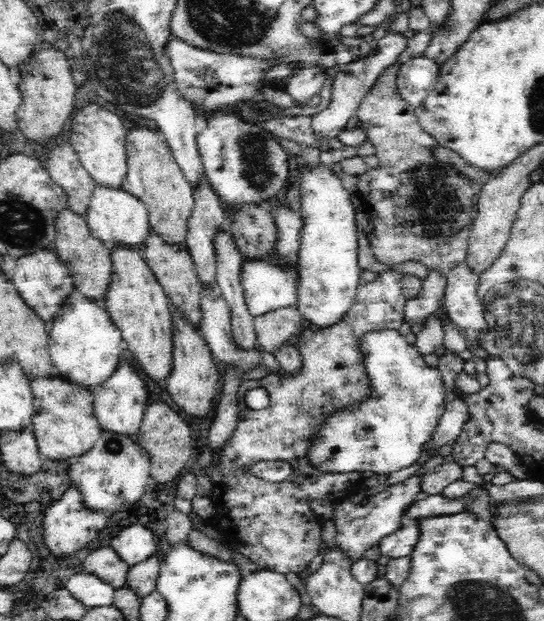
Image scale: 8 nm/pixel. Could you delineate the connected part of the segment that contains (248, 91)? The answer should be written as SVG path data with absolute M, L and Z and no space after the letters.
M175 38L167 40L166 54L170 58L175 72L174 81L177 83L179 94L193 105L198 120L202 120L210 112L225 111L227 106L237 104L239 100L249 100L255 98L255 96L260 97L260 90L265 85L261 83L261 79L273 66L280 64L280 60L277 59L267 61L257 57L238 56L237 54L219 54L191 46L181 40L175 40Z

